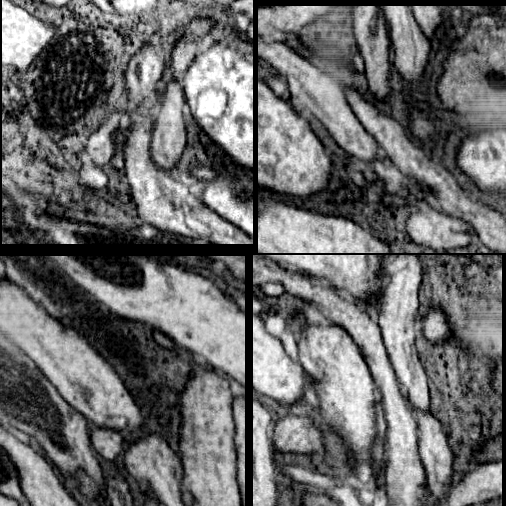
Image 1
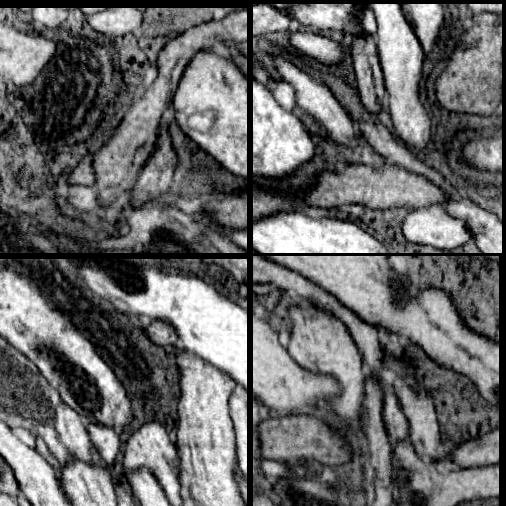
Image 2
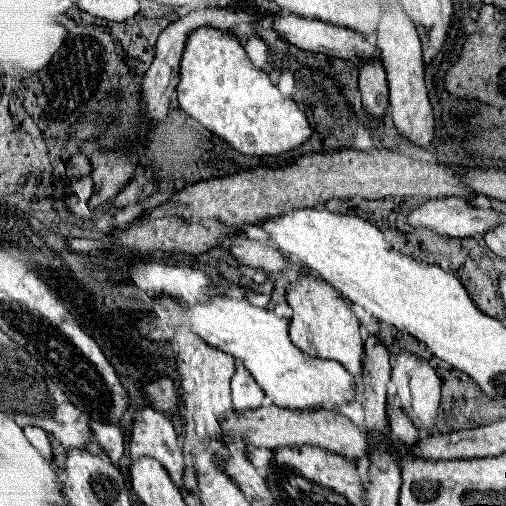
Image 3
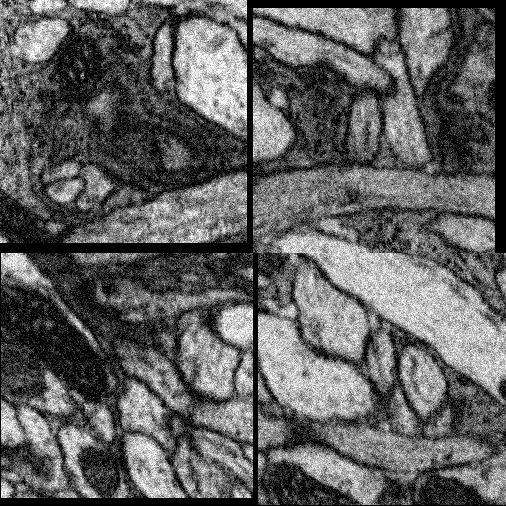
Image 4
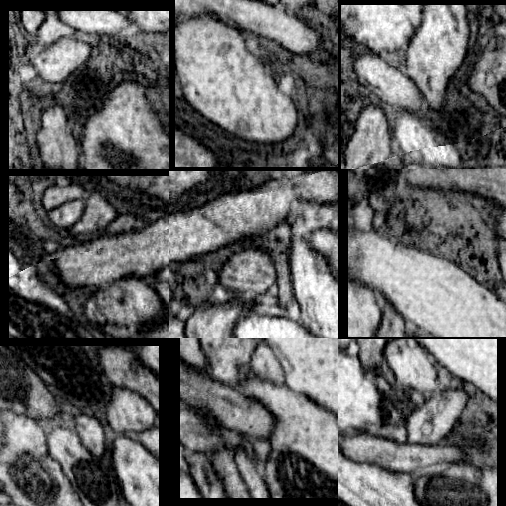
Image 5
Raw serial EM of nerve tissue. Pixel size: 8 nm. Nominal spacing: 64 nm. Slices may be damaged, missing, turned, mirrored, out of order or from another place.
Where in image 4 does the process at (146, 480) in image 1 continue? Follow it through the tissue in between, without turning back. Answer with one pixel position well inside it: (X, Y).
(139, 410)

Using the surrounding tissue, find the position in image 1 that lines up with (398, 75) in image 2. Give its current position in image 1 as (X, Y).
(408, 77)

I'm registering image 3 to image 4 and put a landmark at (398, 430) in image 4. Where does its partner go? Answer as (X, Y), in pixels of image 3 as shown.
(391, 425)

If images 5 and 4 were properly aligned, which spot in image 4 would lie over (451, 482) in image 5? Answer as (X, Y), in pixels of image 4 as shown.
(458, 481)

